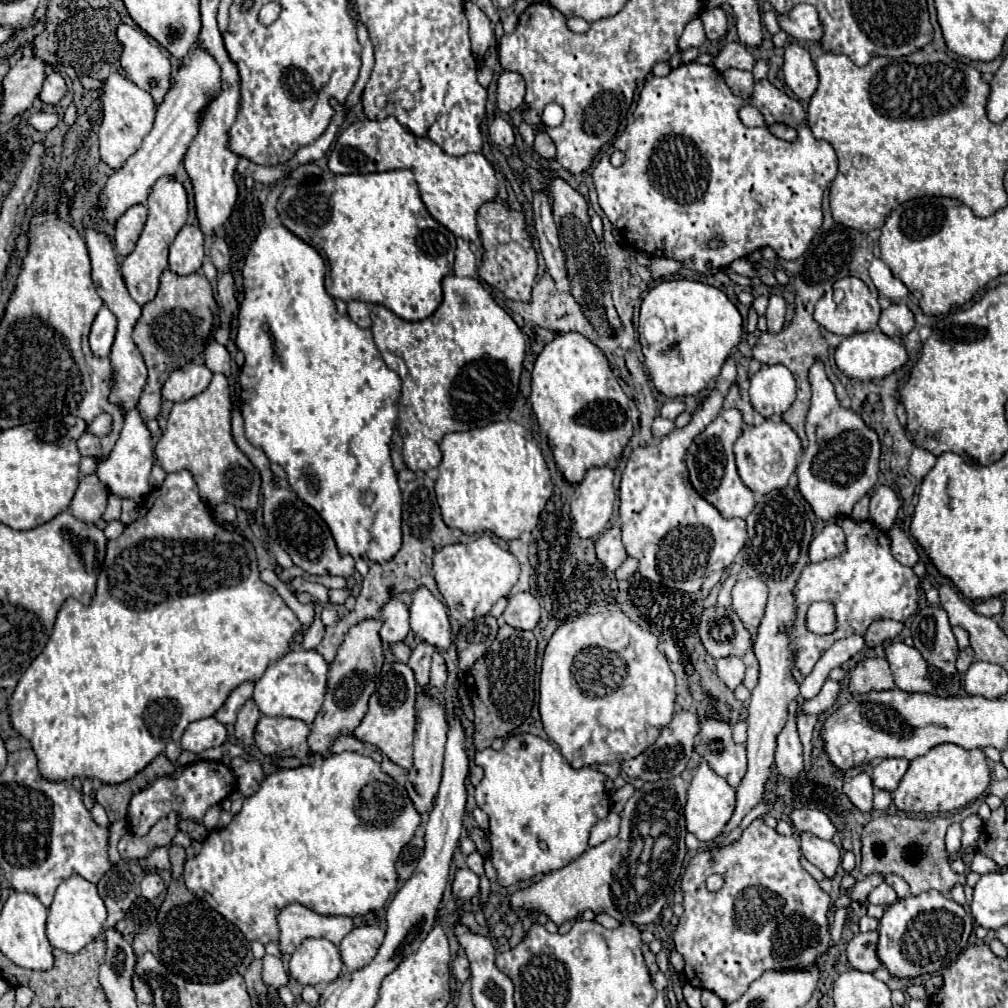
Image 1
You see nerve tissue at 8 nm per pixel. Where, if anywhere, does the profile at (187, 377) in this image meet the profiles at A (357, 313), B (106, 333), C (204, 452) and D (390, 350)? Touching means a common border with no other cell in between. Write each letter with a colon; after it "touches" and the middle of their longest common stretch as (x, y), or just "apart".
A: apart
B: apart
C: touches (196, 394)
D: apart

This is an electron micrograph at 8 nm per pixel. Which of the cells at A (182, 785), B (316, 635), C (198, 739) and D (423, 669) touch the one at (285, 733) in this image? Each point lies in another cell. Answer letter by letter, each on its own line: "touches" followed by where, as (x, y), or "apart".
A: apart
B: apart
C: apart
D: apart

